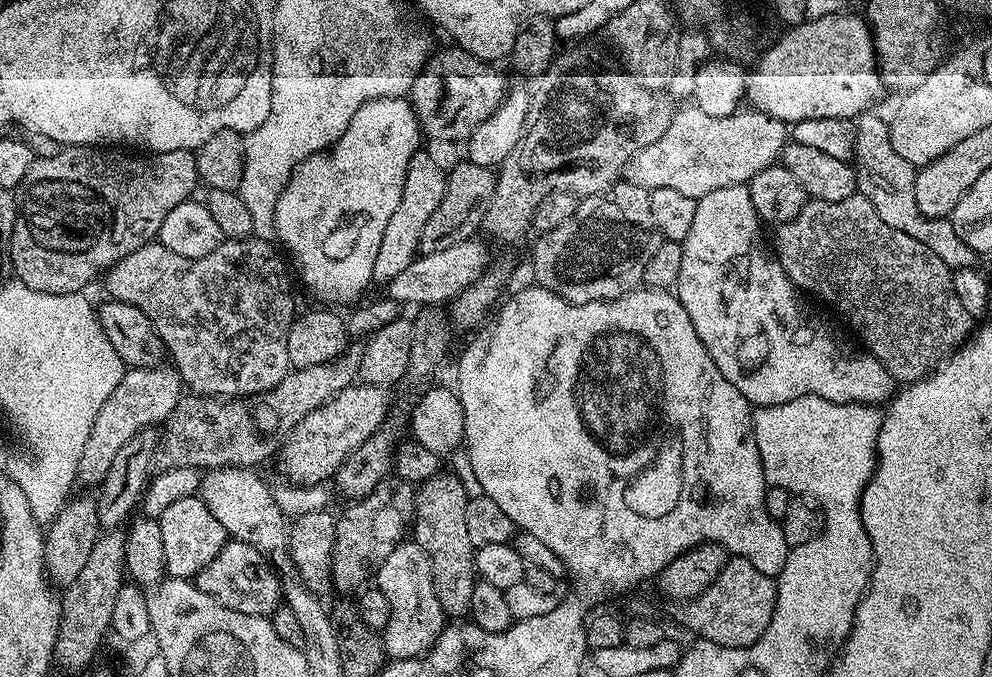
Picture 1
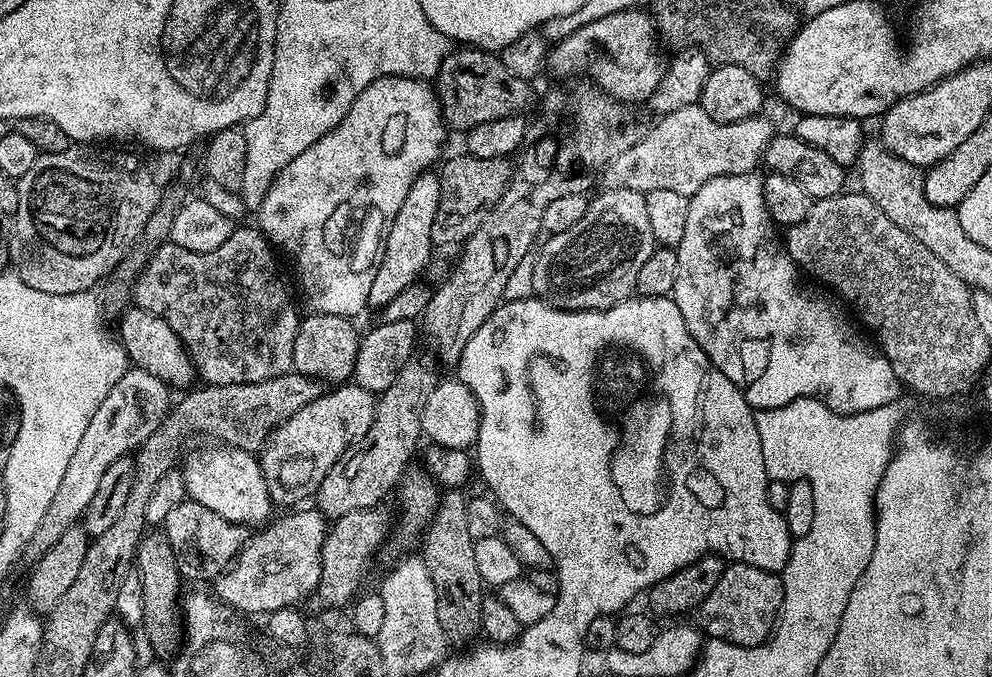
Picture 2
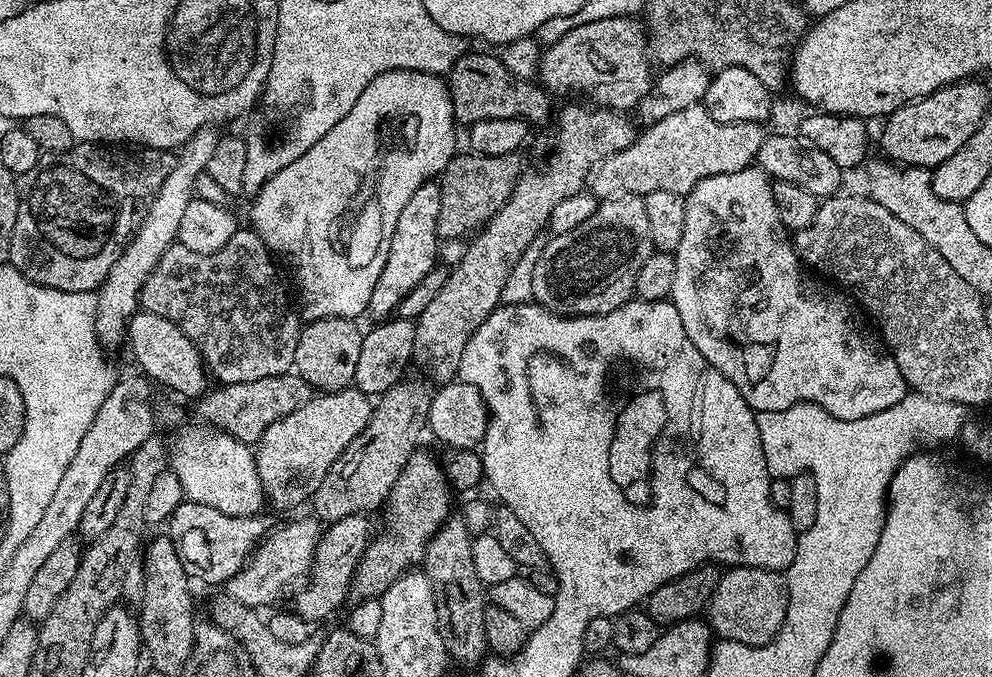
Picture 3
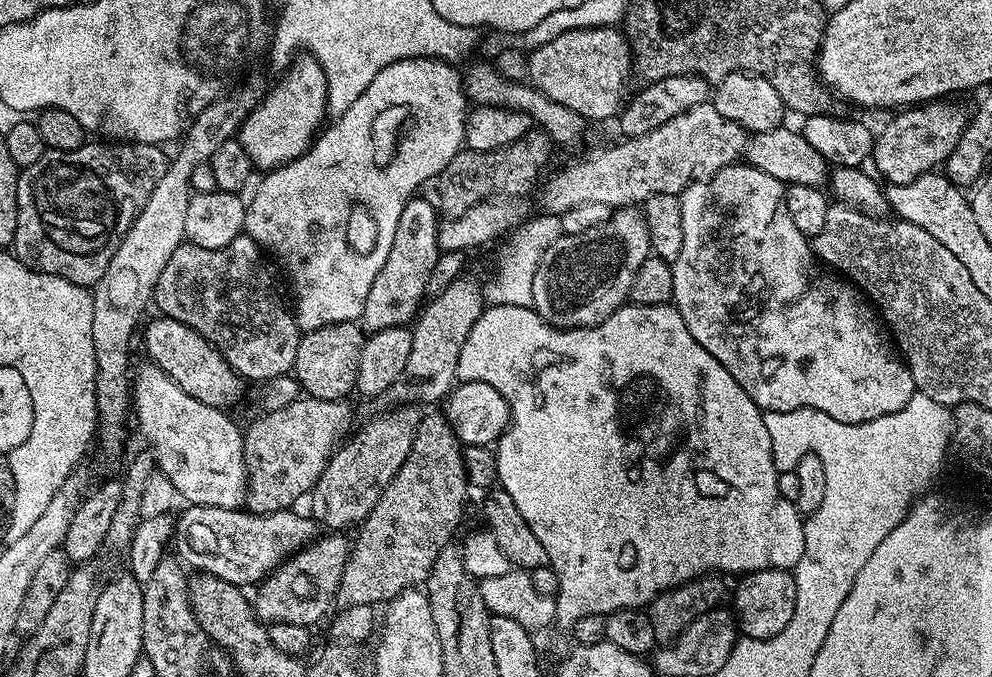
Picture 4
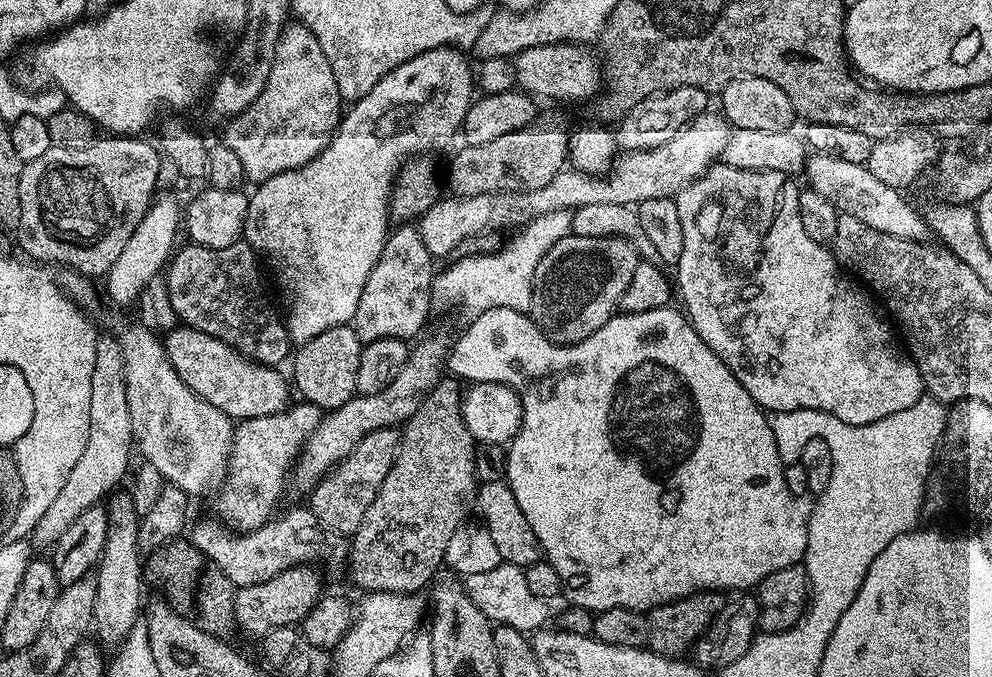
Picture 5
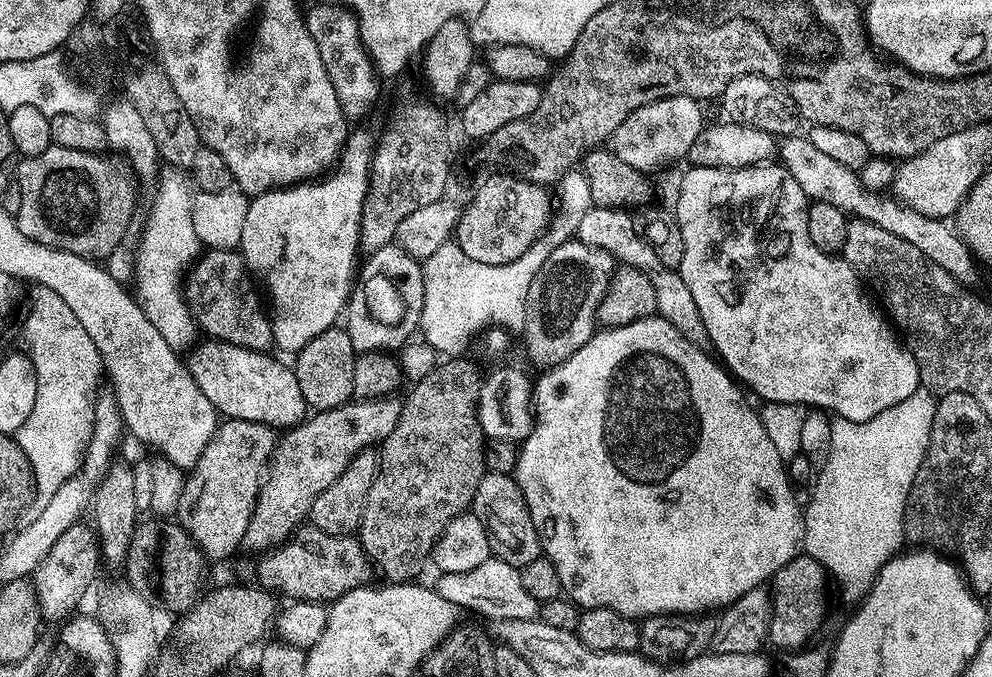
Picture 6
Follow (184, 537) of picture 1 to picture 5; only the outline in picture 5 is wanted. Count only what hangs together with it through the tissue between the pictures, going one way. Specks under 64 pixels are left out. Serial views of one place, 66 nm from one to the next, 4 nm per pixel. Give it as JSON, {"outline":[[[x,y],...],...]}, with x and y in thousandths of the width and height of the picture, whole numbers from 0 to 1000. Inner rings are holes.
{"outline":[[[314,749],[294,750],[287,762],[279,761],[254,786],[231,783],[221,767],[202,768],[192,780],[196,808],[219,833],[238,869],[256,866],[284,848],[295,836],[319,836],[322,827],[335,839],[348,838],[353,804],[348,793],[332,789],[317,765]]]}

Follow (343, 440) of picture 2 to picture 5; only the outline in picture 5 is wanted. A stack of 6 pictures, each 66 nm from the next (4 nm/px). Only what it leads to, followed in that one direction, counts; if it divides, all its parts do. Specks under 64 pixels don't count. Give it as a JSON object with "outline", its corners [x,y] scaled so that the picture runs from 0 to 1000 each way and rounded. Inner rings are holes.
{"outline":[[[309,594],[301,595],[295,595],[280,612],[244,620],[237,628],[226,716],[218,733],[217,756],[231,781],[254,786],[275,767],[278,743],[286,727],[286,713],[289,709],[291,713],[292,693],[297,687],[306,654],[323,626],[324,603]]]}

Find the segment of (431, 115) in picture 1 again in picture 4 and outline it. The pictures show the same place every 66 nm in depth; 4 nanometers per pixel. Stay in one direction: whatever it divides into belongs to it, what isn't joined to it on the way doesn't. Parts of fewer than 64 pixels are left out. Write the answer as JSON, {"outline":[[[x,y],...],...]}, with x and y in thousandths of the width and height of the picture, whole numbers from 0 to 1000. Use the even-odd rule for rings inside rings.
{"outline":[[[499,93],[475,95],[471,96],[471,99],[473,97],[472,106],[470,100],[466,117],[468,139],[477,155],[485,160],[509,160],[519,165],[529,165],[535,174],[537,185],[549,196],[557,214],[584,210],[585,188],[590,188],[591,183],[589,173],[579,168],[579,162],[571,162],[571,157],[567,157],[567,151],[558,151],[554,145],[550,145],[550,139],[546,139],[531,121],[506,115],[506,109],[502,109]]]}

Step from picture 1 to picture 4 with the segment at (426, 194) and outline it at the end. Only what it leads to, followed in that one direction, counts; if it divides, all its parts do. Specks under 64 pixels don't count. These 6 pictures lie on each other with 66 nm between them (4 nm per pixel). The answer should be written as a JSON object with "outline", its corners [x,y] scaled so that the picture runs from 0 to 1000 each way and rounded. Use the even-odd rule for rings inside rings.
{"outline":[[[416,292],[409,298],[405,322],[401,322],[401,340],[397,340],[393,377],[389,381],[385,399],[381,399],[381,411],[377,411],[373,434],[369,434],[369,452],[365,452],[361,474],[368,492],[414,480],[428,448],[429,417],[433,417],[433,399],[438,399],[445,371],[441,349],[441,303],[436,297],[434,301],[431,295],[423,294]]]}

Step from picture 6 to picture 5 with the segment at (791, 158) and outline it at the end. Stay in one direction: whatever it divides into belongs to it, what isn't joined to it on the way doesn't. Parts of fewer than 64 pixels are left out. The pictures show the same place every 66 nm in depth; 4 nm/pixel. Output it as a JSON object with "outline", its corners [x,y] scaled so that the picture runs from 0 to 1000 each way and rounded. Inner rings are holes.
{"outline":[[[818,226],[811,238],[811,263],[818,282],[834,292],[843,310],[852,319],[864,322],[873,334],[891,346],[900,346],[903,352],[914,355],[936,353],[935,331],[930,318],[909,290],[910,285],[899,275],[890,273],[881,261],[879,250],[872,242],[850,238],[839,229]]]}

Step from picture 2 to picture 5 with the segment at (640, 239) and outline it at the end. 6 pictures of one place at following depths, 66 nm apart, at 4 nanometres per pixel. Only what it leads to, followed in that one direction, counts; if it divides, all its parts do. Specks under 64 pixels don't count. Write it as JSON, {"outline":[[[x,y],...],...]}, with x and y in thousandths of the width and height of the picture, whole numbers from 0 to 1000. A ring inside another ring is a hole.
{"outline":[[[574,346],[571,352],[567,352],[558,363],[554,363],[554,369],[550,369],[550,381],[546,381],[546,387],[542,387],[542,399],[538,399],[538,417],[536,418],[536,459],[534,462],[536,477],[542,482],[542,487],[557,502],[559,508],[582,508],[587,505],[587,499],[595,499],[595,493],[599,493],[599,487],[603,487],[617,465],[622,459],[627,434],[631,431],[631,422],[635,419],[635,411],[639,408],[639,399],[643,388],[643,374],[641,365],[633,355],[628,355],[625,349],[600,349],[599,352],[591,352],[590,349],[579,349]]]}

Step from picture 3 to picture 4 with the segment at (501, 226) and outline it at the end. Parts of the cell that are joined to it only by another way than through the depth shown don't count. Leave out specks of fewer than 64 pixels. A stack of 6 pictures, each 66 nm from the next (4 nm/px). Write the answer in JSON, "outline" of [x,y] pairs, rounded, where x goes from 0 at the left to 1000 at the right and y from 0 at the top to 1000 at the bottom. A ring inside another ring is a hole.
{"outline":[[[472,405],[465,406],[464,412],[454,417],[450,428],[434,439],[424,453],[414,480],[413,529],[409,533],[409,547],[405,547],[401,564],[397,564],[397,570],[391,573],[390,589],[395,589],[394,595],[399,600],[428,600],[427,597],[435,597],[439,591],[447,592],[462,566],[462,523],[466,523],[466,511],[474,487],[478,487],[478,476],[482,476],[489,453],[489,433]]]}

